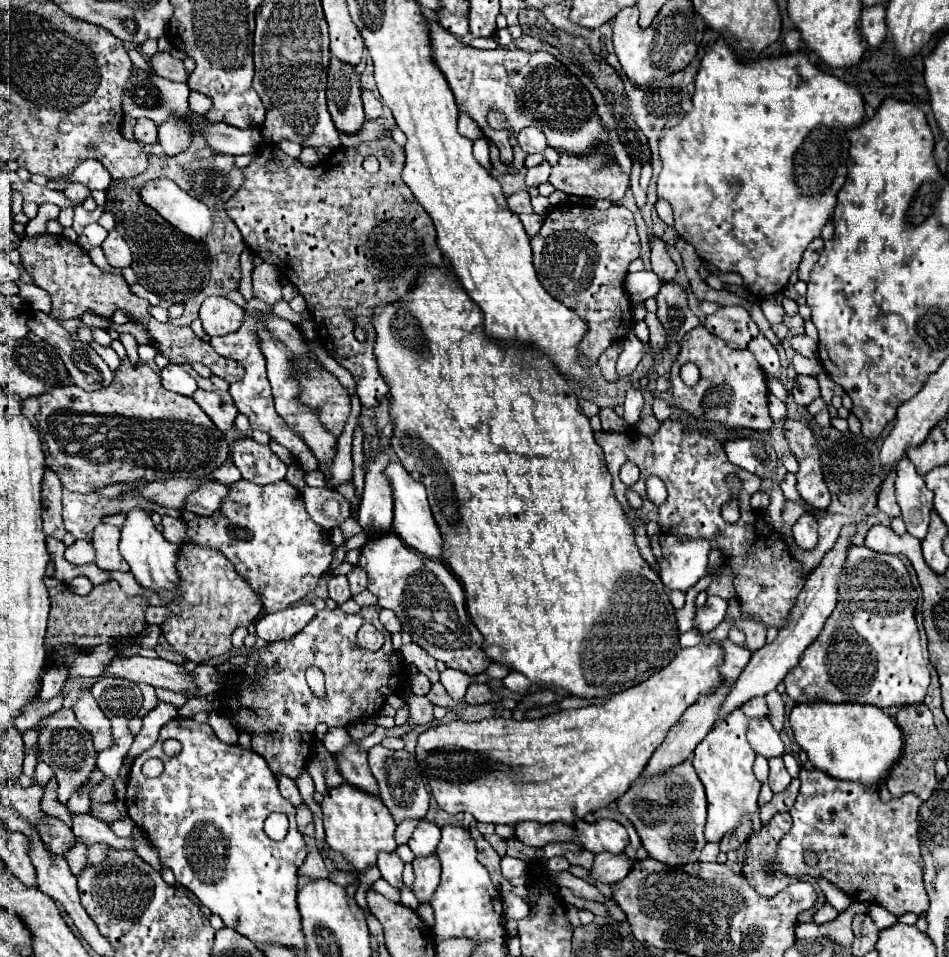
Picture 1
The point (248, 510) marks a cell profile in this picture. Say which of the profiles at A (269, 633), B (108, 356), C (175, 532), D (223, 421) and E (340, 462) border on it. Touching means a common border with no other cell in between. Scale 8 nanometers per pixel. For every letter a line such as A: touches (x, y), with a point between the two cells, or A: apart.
A: touches (280, 609)
B: apart
C: touches (185, 532)
D: apart
E: apart

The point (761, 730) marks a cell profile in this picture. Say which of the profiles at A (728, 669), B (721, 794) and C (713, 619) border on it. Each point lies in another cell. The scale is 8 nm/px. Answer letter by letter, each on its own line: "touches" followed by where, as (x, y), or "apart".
A: apart
B: touches (747, 738)
C: apart

